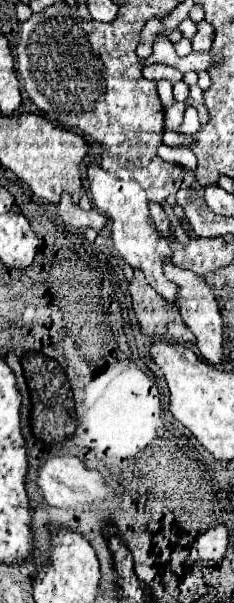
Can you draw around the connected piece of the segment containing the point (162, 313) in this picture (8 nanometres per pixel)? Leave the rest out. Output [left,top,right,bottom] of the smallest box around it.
[130,272,178,338]

